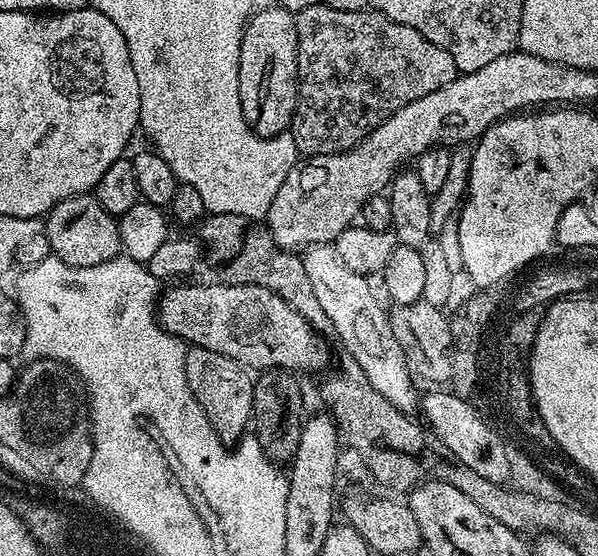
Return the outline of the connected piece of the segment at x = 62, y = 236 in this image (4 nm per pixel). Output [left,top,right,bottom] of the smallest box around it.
[42,192,121,266]

